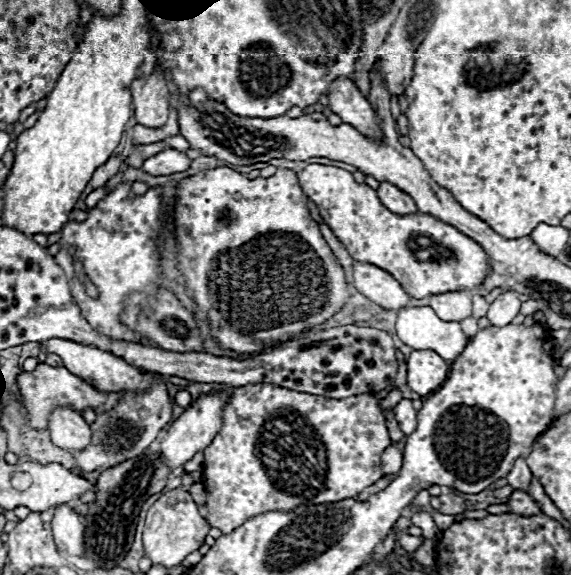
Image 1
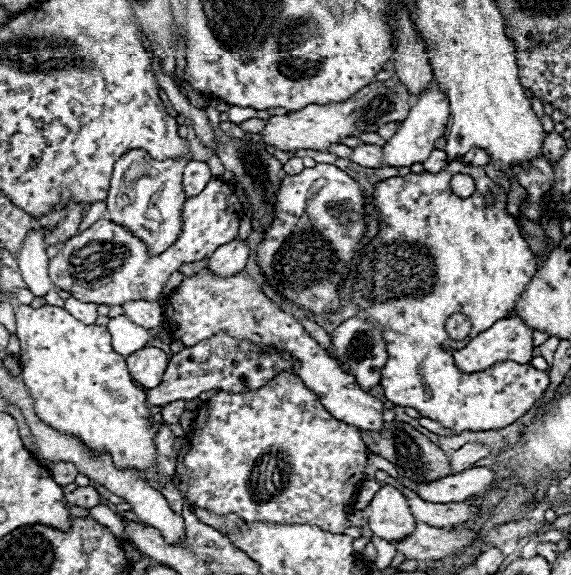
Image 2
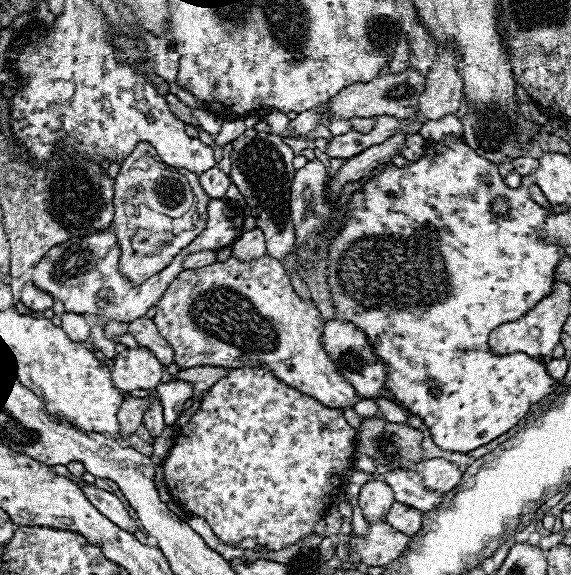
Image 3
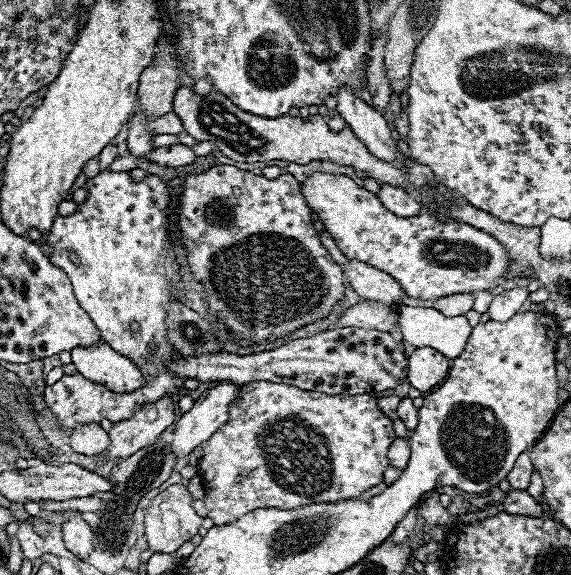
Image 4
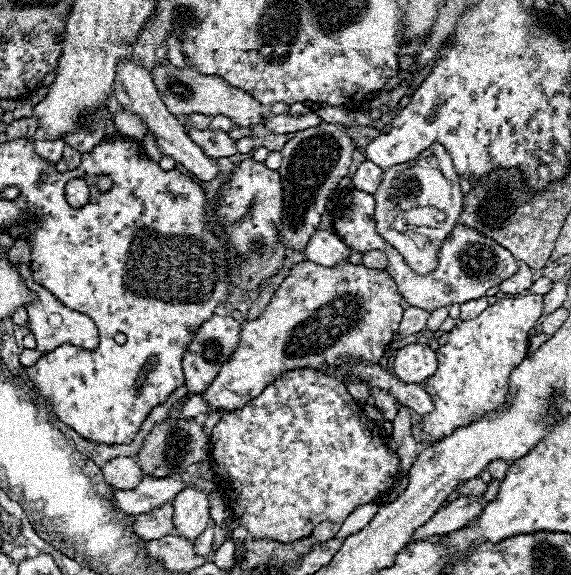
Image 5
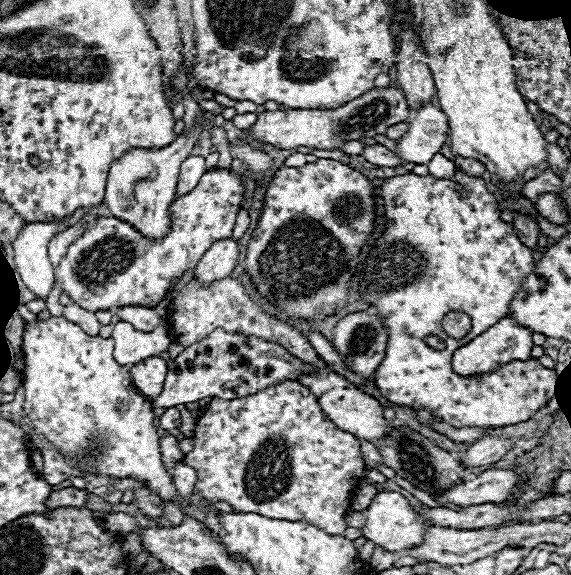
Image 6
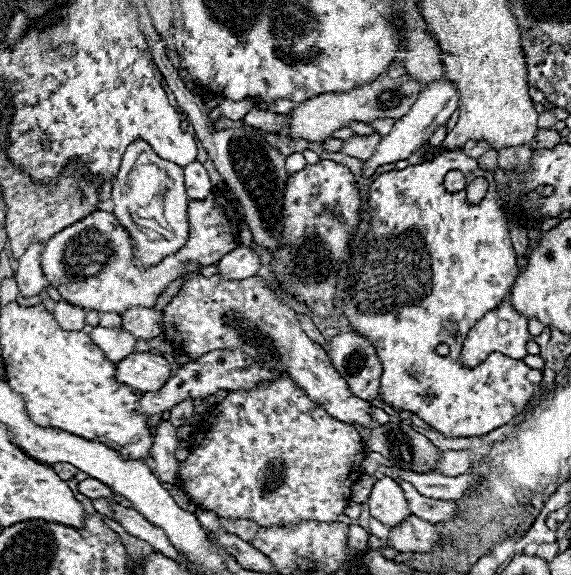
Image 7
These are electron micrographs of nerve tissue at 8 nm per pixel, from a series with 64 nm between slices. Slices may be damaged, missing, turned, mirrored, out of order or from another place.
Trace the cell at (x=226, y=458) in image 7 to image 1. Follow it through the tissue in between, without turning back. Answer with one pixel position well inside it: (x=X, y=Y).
(x=278, y=449)

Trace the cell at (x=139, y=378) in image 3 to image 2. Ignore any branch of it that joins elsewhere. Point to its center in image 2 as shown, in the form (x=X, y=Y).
(x=147, y=367)

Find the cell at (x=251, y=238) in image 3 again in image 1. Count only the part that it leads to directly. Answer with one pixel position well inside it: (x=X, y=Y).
(x=378, y=287)

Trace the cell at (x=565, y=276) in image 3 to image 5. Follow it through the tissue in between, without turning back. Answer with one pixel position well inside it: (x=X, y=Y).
(x=19, y=254)

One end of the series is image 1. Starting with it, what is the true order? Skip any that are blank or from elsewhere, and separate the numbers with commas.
1, 4, 6, 2, 7, 5, 3

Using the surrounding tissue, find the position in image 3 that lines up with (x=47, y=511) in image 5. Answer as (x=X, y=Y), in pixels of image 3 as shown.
(x=515, y=506)

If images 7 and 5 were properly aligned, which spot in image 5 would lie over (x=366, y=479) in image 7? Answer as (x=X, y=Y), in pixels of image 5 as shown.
(x=210, y=492)

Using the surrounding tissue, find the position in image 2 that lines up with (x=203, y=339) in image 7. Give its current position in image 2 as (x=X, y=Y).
(x=198, y=332)

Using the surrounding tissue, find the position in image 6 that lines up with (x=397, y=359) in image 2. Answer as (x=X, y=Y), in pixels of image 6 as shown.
(x=394, y=357)

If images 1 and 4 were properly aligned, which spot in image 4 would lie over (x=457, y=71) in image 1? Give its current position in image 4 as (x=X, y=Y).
(x=458, y=79)

